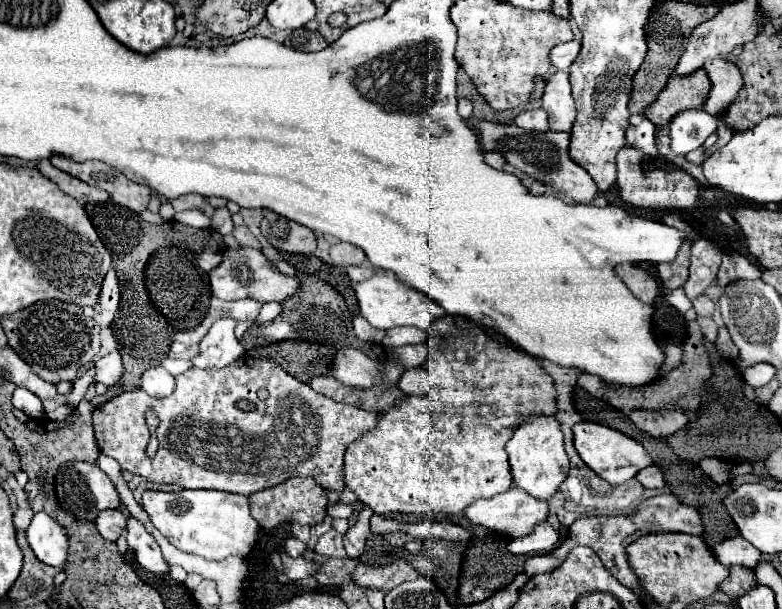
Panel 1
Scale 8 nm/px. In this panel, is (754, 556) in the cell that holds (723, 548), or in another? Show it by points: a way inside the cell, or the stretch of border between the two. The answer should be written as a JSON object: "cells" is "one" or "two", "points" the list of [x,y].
{"cells":"one","points":[[739,552]]}

